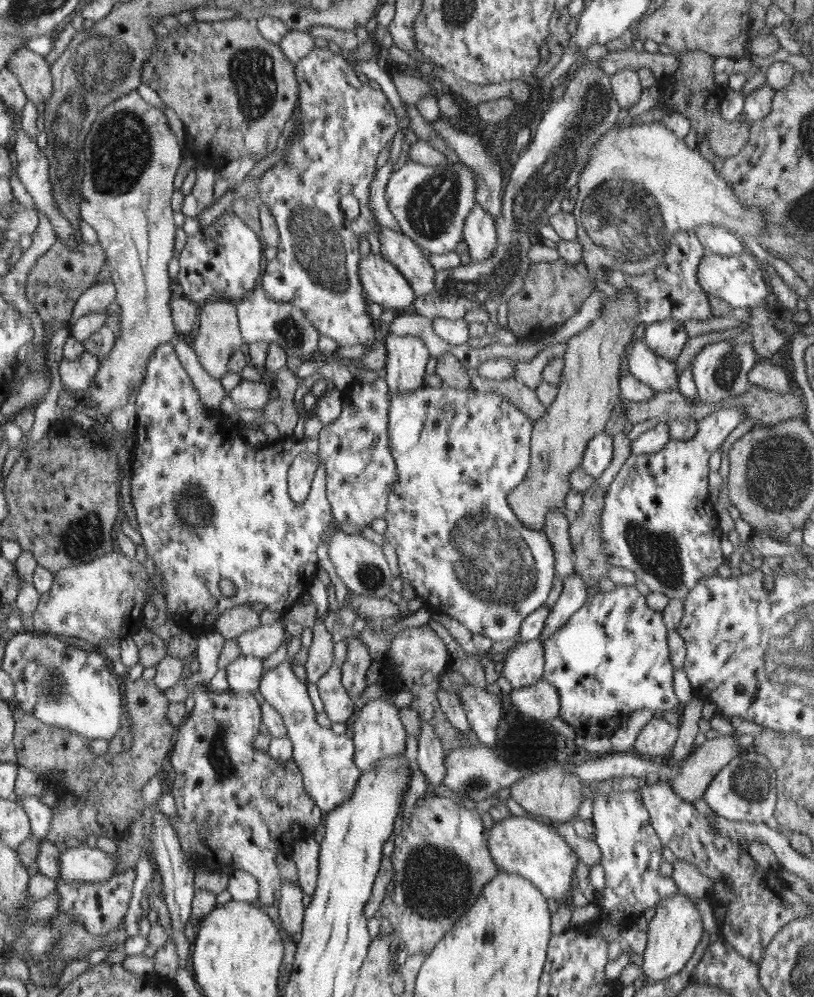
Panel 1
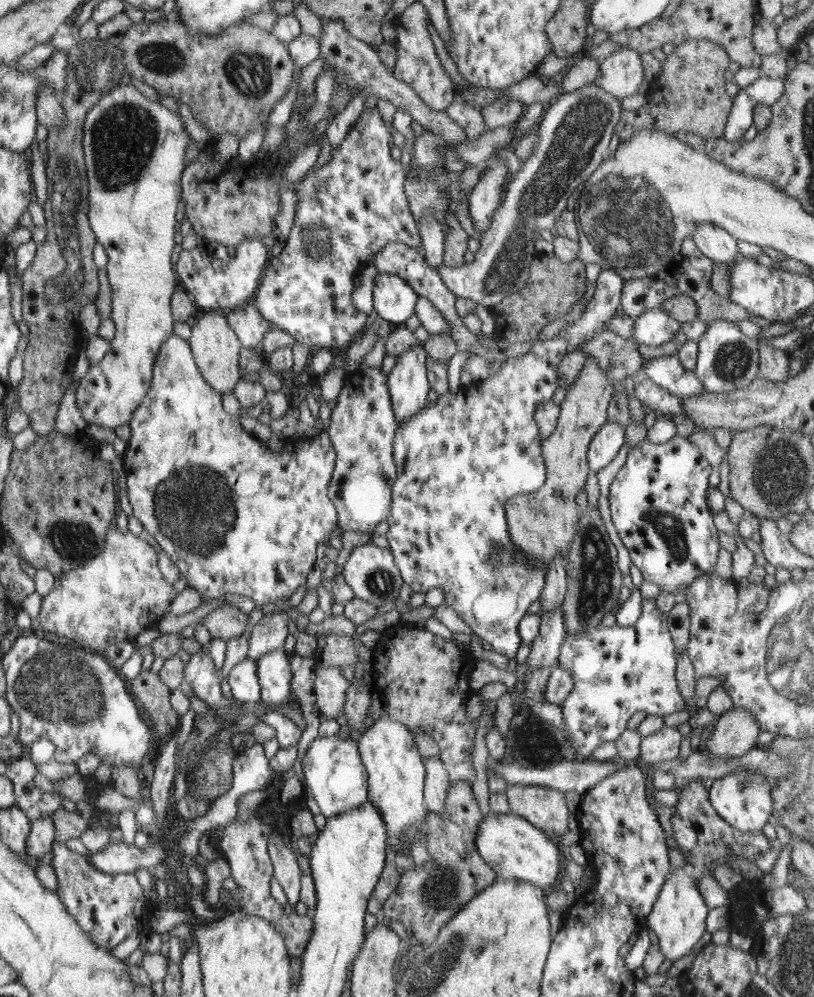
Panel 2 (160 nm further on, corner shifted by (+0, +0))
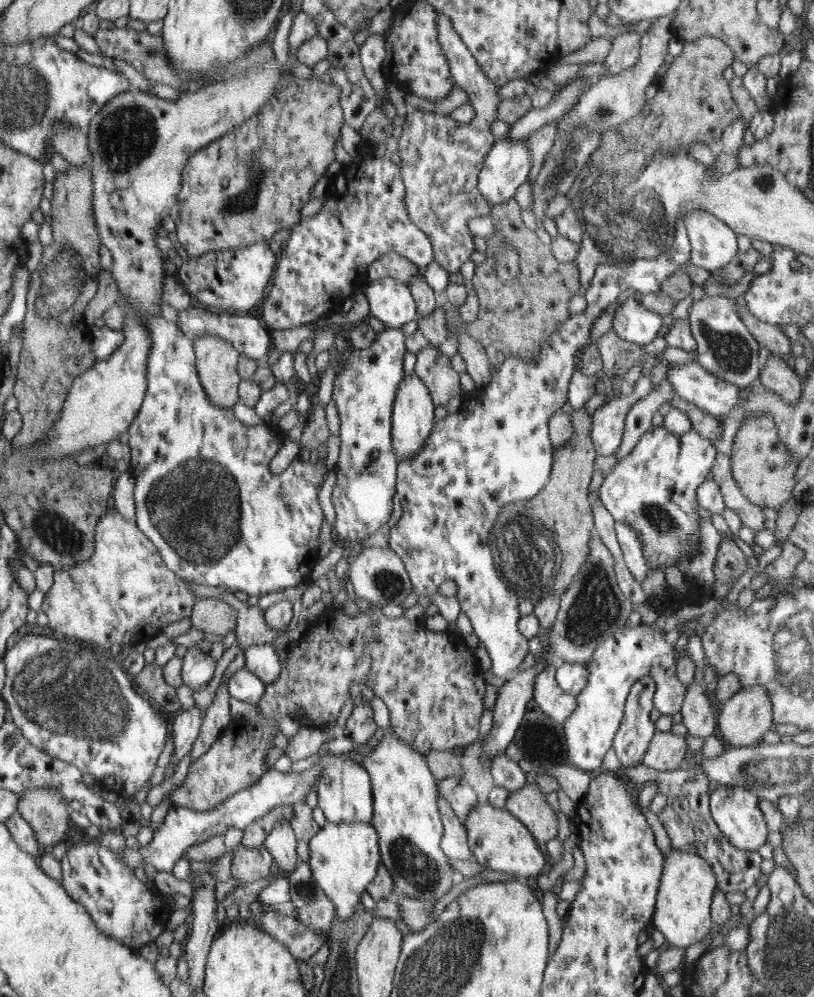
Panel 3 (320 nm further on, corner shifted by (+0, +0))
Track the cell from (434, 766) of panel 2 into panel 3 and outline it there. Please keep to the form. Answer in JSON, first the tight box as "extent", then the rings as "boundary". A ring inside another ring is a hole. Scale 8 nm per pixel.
{"extent":[436,790,473,860],"boundary":[[[436,790],[436,794],[438,794],[436,798],[438,799],[438,808],[444,827],[444,834],[440,843],[442,852],[450,859],[472,860],[473,854],[467,844],[465,825],[456,816],[451,804],[440,795],[440,791]]]}

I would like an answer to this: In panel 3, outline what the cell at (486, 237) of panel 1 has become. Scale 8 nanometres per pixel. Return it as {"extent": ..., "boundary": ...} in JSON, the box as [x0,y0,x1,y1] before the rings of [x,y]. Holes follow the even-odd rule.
{"extent":[479,138,532,206],"boundary":[[[529,138],[495,141],[479,172],[479,194],[492,206],[514,198],[516,191],[528,181],[532,156],[526,147]]]}

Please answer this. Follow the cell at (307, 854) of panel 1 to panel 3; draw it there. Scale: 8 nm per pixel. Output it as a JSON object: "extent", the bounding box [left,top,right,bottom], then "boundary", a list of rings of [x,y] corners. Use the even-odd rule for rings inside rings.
{"extent":[291,863,337,934],"boundary":[[[300,863],[291,877],[291,902],[297,919],[310,928],[329,934],[331,923],[337,917],[333,900],[322,892],[314,880],[309,863]]]}

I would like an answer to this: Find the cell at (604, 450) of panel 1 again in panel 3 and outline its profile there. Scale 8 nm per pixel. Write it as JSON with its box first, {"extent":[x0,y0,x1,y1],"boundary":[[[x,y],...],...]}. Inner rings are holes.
{"extent":[589,392,636,456],"boundary":[[[627,392],[618,398],[608,396],[606,402],[595,410],[589,435],[597,454],[608,456],[617,452],[628,411],[636,402],[635,397]]]}

